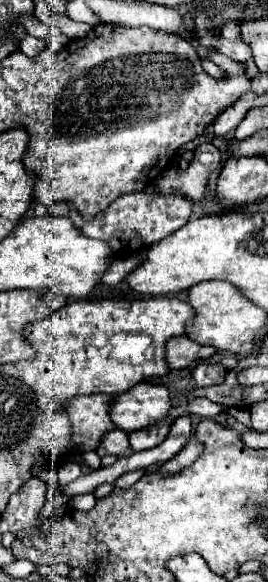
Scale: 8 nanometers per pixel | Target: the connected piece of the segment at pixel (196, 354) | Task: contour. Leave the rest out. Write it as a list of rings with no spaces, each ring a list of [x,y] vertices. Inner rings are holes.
[[[188,335],[174,337],[166,343],[166,357],[170,363],[170,369],[186,369],[192,363],[200,363],[204,359],[210,359],[218,351],[210,345],[200,345],[192,341]]]

